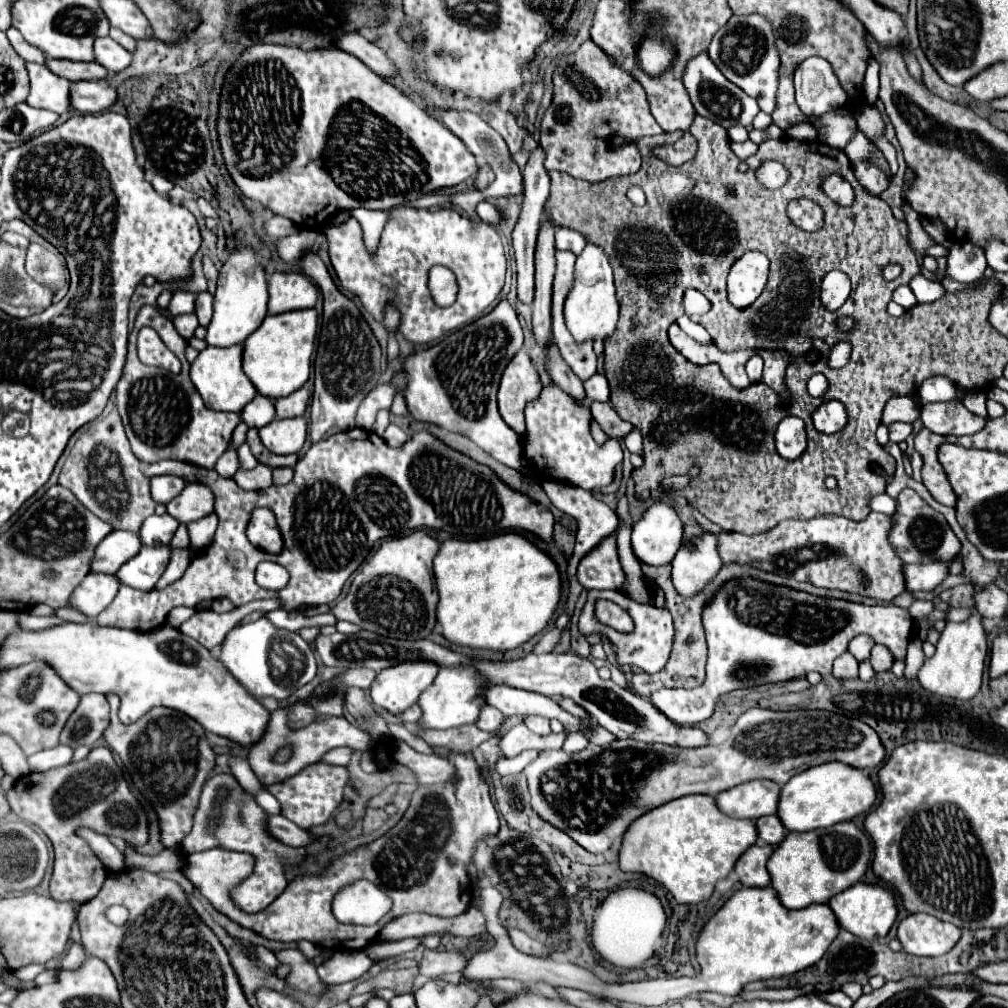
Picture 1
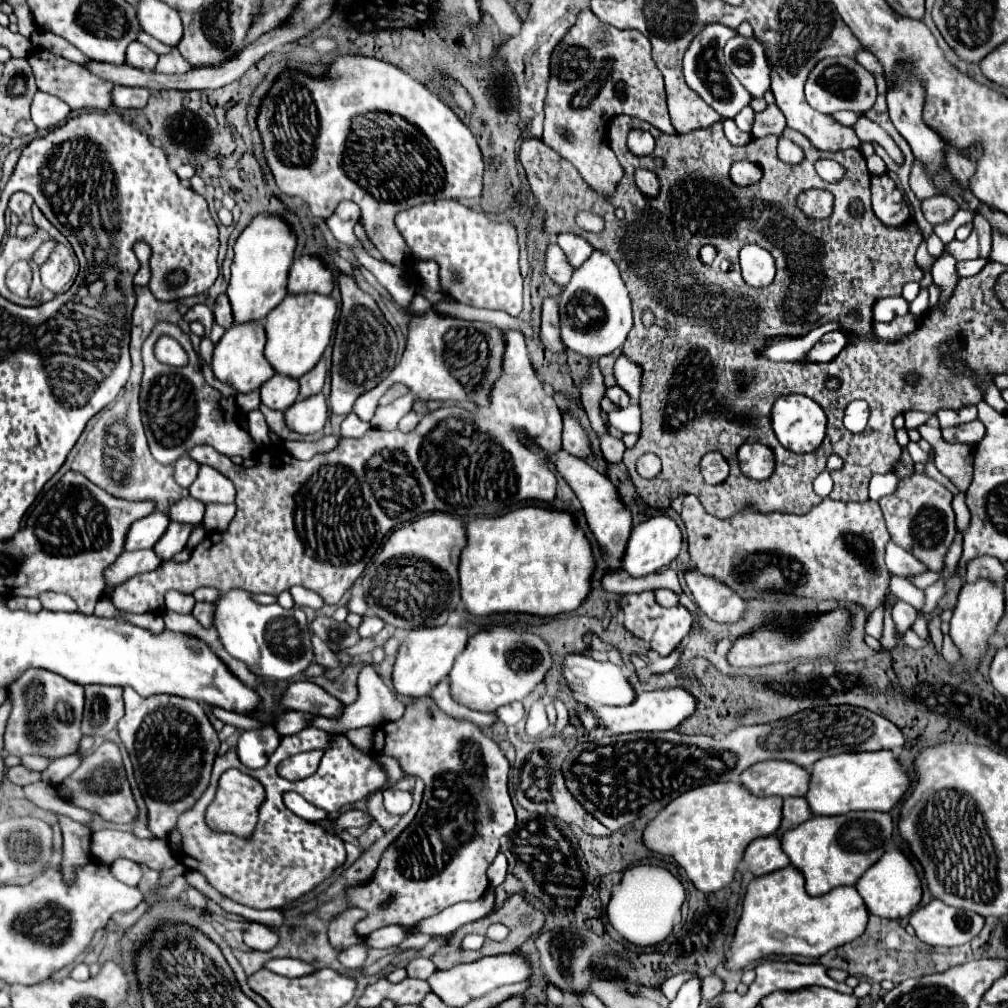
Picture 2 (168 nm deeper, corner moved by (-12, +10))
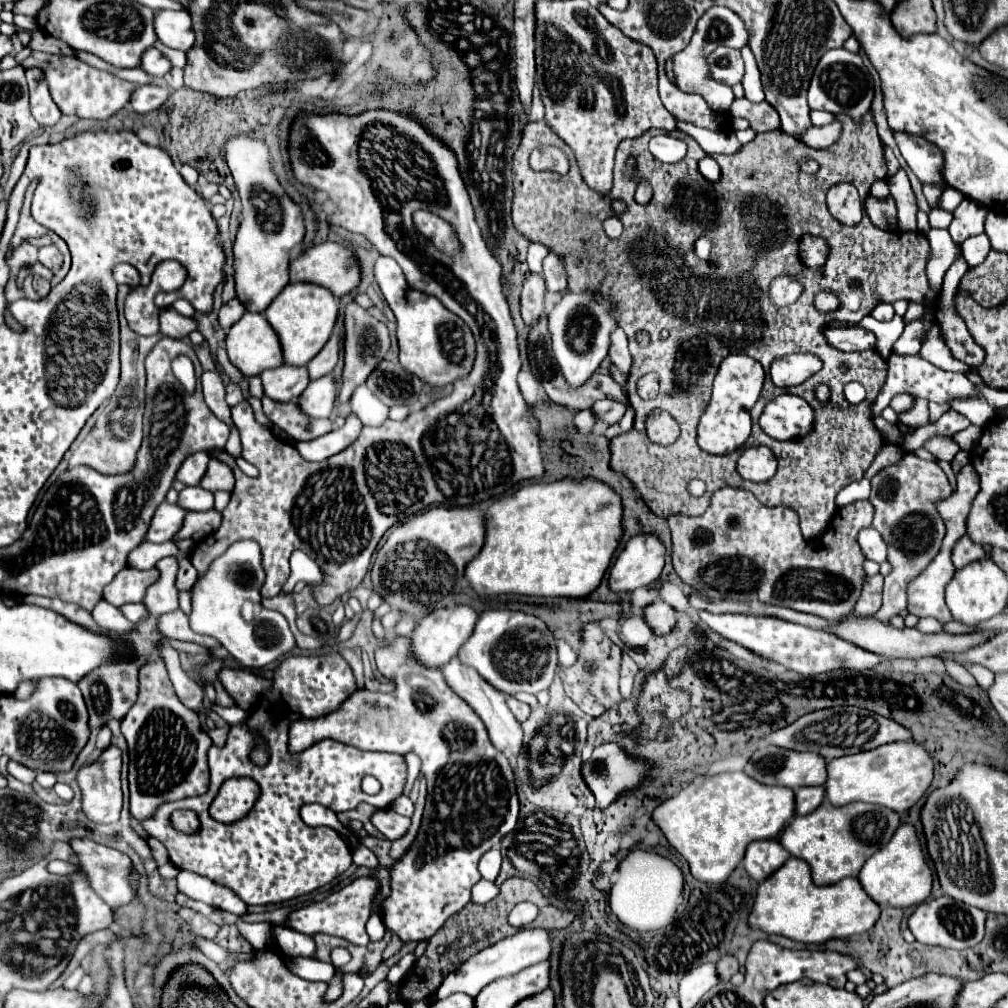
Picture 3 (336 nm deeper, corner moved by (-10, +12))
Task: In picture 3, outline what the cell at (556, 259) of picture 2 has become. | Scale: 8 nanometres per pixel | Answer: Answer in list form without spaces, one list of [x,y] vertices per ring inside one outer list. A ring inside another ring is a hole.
[[[531,242],[529,246],[529,254],[527,254],[527,264],[531,268],[531,272],[535,274],[543,274],[543,260],[545,254],[549,254],[549,248],[541,242]]]

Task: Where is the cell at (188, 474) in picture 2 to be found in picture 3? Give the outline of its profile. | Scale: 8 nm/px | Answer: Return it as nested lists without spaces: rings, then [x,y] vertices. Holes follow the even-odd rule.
[[[207,452],[191,454],[189,458],[185,458],[181,468],[177,470],[177,480],[183,482],[185,486],[197,486],[199,480],[203,478],[205,470],[207,470],[207,462],[209,462],[209,454]]]

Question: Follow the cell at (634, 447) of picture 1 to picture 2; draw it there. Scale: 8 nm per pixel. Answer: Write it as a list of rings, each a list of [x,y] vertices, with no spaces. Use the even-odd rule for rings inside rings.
[[[629,404],[625,408],[619,408],[615,412],[607,414],[607,422],[609,426],[617,428],[619,432],[633,432],[639,434],[641,430],[641,412],[639,412],[639,404]]]

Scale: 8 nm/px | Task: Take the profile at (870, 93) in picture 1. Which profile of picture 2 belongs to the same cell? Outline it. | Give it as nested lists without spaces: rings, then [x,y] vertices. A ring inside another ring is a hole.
[[[862,50],[856,55],[855,59],[873,75],[883,75],[883,67],[879,64],[877,58],[875,58],[875,56],[873,56],[870,52]]]

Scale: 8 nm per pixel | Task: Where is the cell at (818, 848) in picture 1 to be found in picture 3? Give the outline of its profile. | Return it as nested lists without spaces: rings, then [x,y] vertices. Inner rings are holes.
[[[823,802],[809,816],[795,816],[793,822],[785,826],[779,842],[791,856],[805,860],[811,866],[811,878],[815,886],[829,886],[847,876],[857,878],[865,860],[881,850],[897,828],[899,814],[889,808],[861,802],[835,808],[829,806],[829,802]]]

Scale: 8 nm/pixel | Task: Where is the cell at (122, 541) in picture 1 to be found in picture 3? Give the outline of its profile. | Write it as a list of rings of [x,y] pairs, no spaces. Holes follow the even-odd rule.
[[[163,502],[149,524],[149,530],[145,534],[147,542],[167,542],[173,538],[173,534],[181,528],[185,510],[181,510],[177,504],[167,504]]]

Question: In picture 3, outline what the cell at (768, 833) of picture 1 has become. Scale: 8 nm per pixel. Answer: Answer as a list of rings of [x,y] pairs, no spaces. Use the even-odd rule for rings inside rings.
[[[809,786],[809,788],[797,788],[795,790],[795,814],[797,816],[805,816],[809,812],[813,812],[825,796],[825,788],[823,786]]]

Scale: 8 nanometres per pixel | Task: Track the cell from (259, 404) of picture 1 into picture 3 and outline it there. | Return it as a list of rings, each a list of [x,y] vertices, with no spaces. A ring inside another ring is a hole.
[[[285,364],[279,368],[273,368],[273,370],[265,370],[261,374],[261,380],[263,380],[265,394],[277,402],[297,400],[299,394],[309,384],[307,368],[285,366]]]

